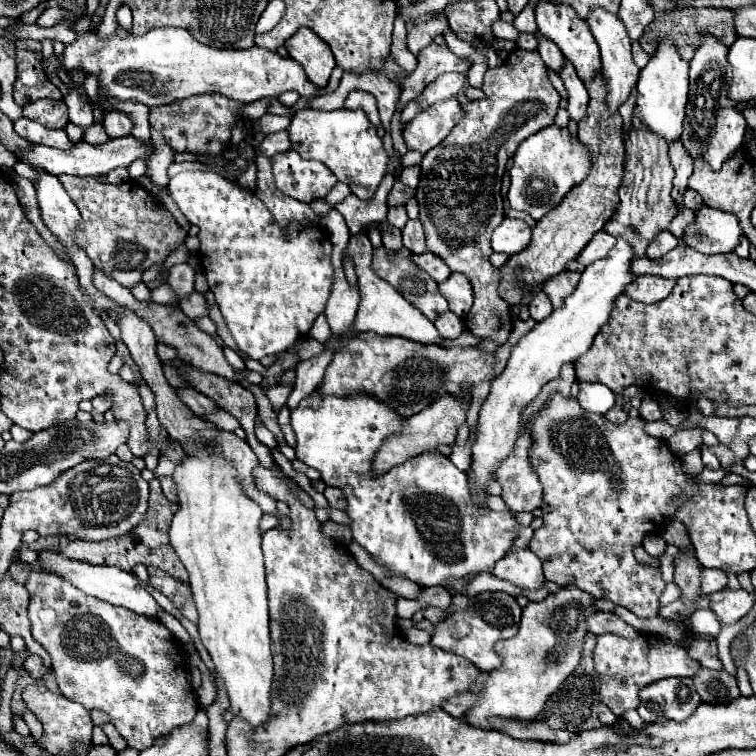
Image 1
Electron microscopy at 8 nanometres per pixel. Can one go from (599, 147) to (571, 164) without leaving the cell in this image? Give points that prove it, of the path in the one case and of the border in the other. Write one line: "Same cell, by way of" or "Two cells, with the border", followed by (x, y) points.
Two cells, with the border (561, 203), (562, 199), (566, 197), (566, 193), (570, 192), (570, 189), (586, 180), (591, 169), (590, 152), (578, 137)

